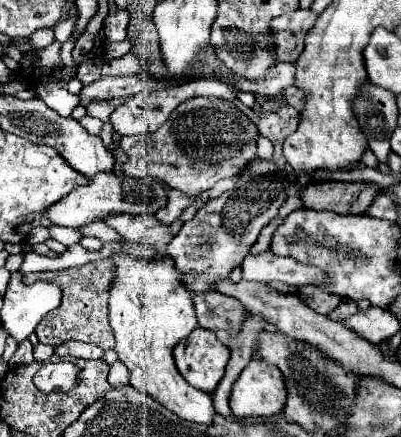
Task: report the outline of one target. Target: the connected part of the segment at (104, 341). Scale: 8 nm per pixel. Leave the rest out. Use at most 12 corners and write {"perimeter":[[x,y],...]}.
{"perimeter":[[115,263],[27,273],[63,289],[35,327],[39,343],[115,347],[107,297]]}

